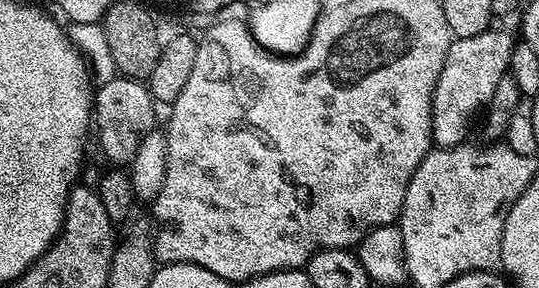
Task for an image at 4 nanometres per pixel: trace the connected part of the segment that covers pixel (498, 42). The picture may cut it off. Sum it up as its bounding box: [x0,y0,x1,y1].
[431,27,516,146]

